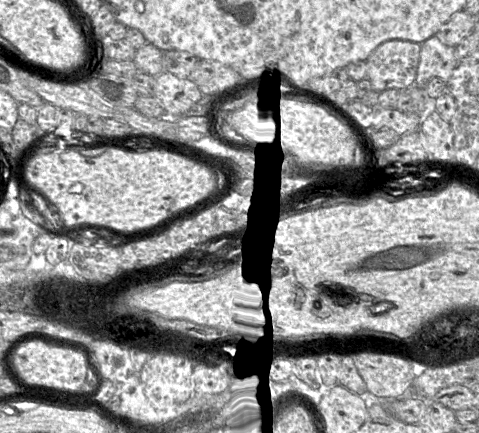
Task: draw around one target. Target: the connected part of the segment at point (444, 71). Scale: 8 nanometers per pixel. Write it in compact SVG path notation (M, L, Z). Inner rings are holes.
M436 35L421 44L415 86L424 88L435 77L448 80L457 67L455 47L442 43Z

